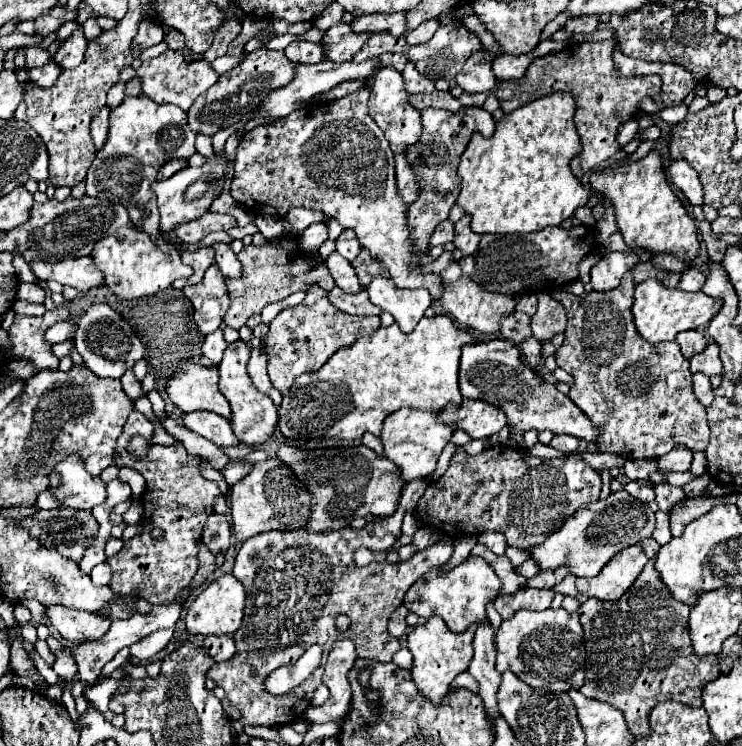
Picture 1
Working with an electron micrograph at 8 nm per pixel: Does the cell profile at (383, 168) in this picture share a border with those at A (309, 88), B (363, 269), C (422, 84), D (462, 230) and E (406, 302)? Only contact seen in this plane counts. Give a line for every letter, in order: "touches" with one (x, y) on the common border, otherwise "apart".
A: touches (277, 118)
B: touches (376, 260)
C: apart
D: apart
E: touches (411, 288)

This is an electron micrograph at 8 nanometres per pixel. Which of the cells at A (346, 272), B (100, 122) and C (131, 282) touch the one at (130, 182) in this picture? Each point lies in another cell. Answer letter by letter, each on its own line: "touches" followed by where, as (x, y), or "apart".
A: apart
B: touches (108, 131)
C: touches (146, 232)

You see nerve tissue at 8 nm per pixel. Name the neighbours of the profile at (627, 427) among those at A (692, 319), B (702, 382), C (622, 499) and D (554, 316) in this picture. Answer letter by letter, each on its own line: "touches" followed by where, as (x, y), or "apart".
A: touches (637, 329)
B: touches (695, 395)
C: apart
D: touches (563, 308)

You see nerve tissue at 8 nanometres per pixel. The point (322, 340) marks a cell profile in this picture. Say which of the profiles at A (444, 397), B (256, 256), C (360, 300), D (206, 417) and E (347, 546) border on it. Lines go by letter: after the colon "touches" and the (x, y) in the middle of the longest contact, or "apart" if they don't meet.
A: touches (330, 358)
B: touches (318, 285)
C: touches (347, 312)
D: apart
E: apart

